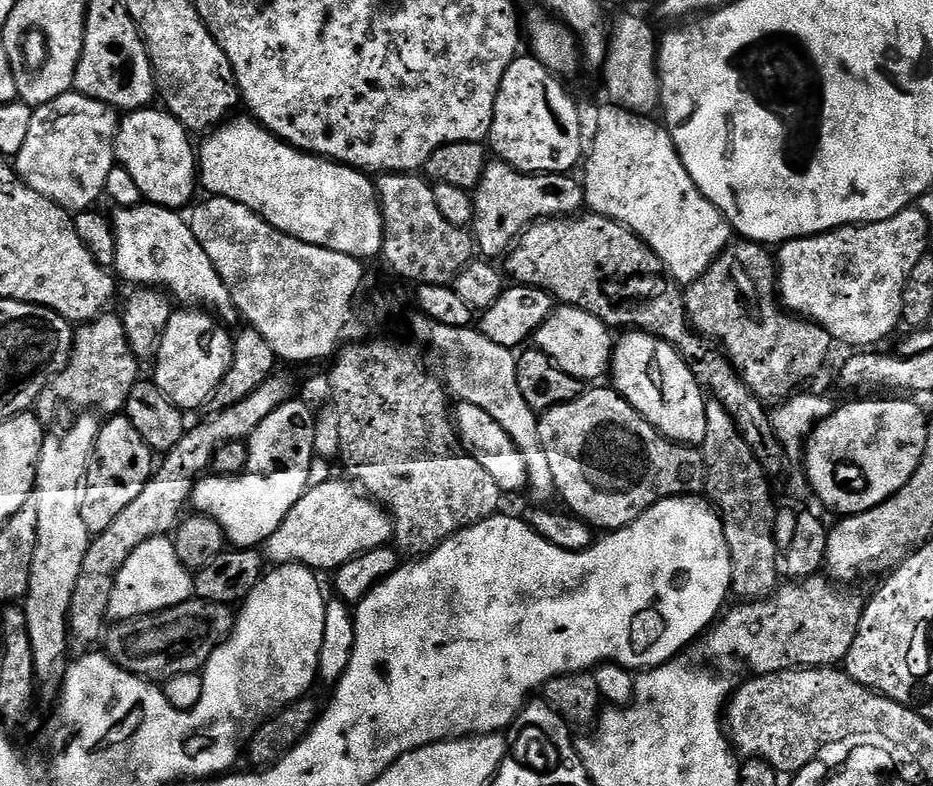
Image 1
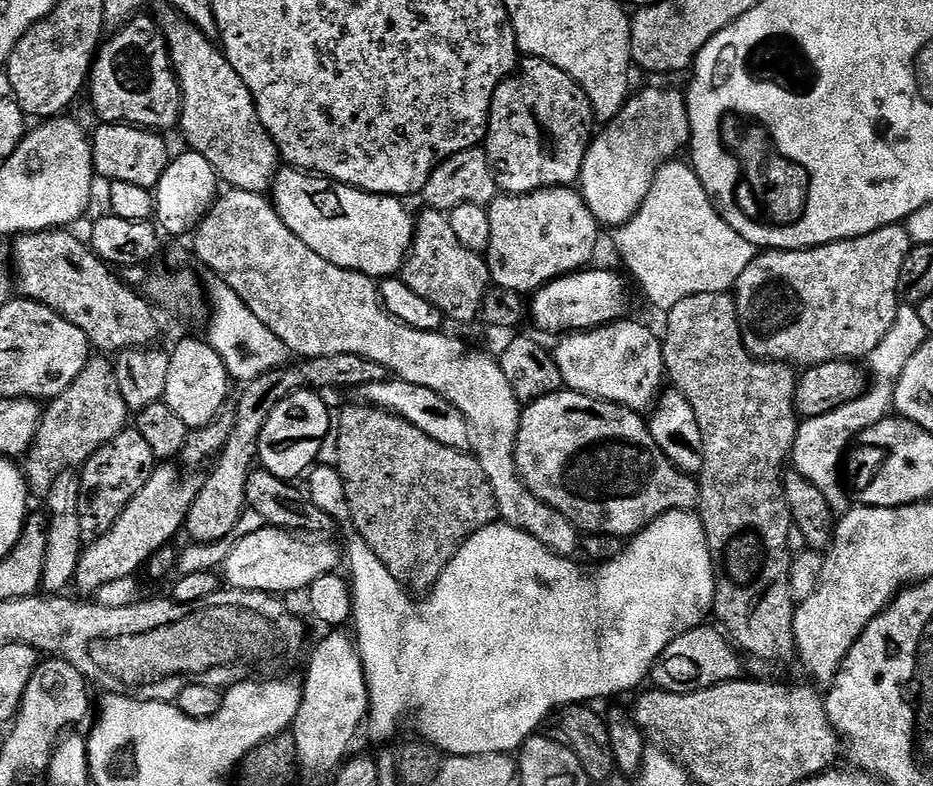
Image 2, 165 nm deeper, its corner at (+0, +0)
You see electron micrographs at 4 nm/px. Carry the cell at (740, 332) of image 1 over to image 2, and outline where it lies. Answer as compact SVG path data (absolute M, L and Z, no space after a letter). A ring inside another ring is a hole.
M719 292L682 298L678 306L668 311L666 320L668 333L662 336L664 371L670 384L672 380L671 387L690 402L690 410L694 410L694 418L698 418L698 430L702 430L704 439L704 465L698 474L698 515L706 530L714 570L716 593L712 612L714 620L716 616L715 623L735 641L745 657L788 660L792 656L793 659L794 601L788 589L793 553L788 552L786 542L786 534L792 527L792 515L784 497L784 473L798 427L795 408L797 373L787 364L757 360L744 349L736 302L731 295Z

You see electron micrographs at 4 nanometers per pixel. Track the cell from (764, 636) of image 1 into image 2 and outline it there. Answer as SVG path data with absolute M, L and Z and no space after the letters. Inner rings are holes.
M701 626L674 638L654 662L650 680L659 691L690 694L706 690L715 684L725 684L745 675L741 653L730 643L729 637L719 627Z

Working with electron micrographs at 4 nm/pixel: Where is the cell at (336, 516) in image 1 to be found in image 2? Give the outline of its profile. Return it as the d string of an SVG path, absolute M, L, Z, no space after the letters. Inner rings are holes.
M267 526L241 536L222 566L223 583L229 589L237 588L243 592L303 593L312 585L314 578L336 572L342 564L341 549L339 552L330 541L320 539L324 538L305 538L294 532L285 532L283 528Z

